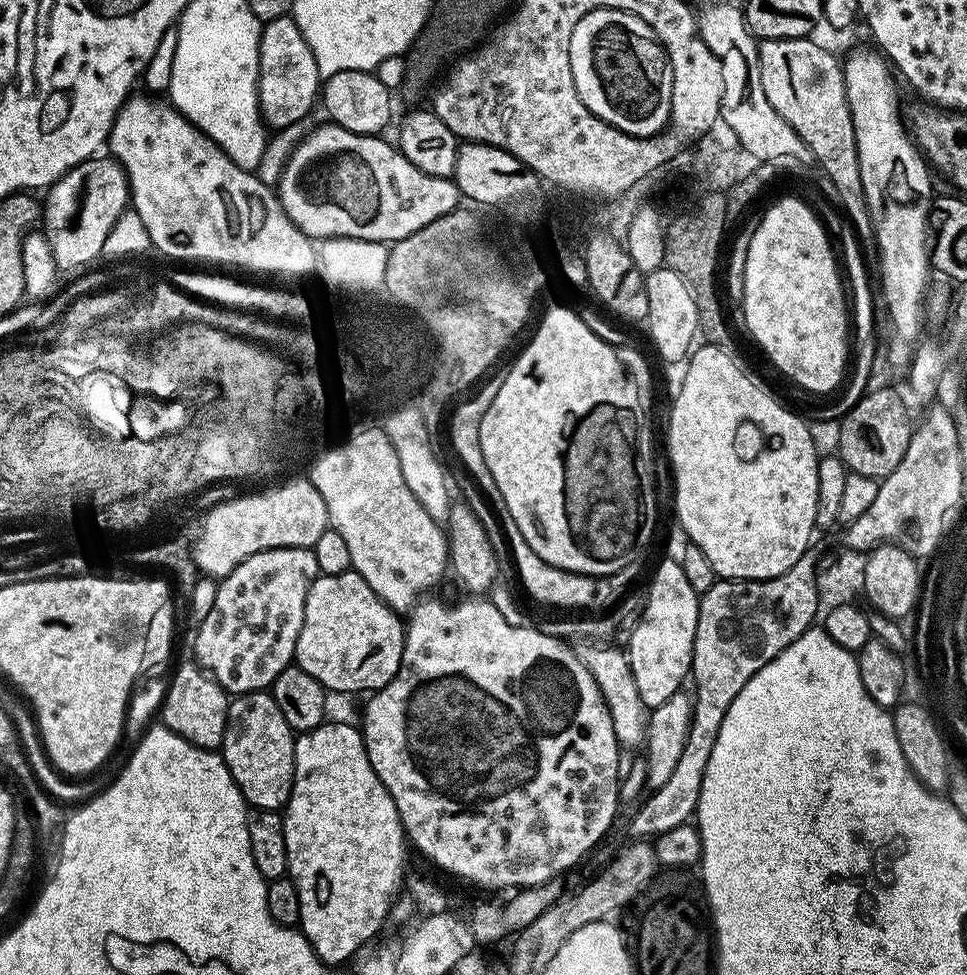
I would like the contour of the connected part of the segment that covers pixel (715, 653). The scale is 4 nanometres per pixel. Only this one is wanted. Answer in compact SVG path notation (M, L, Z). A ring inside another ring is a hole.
M809 545L790 570L774 579L722 578L700 596L690 673L696 686L696 696L694 692L686 746L668 783L651 791L650 798L637 807L639 810L630 824L633 837L655 838L687 823L695 815L706 763L713 753L718 730L731 702L762 666L768 665L790 642L796 641L814 624L818 605L818 562L822 553L821 547L817 546Z

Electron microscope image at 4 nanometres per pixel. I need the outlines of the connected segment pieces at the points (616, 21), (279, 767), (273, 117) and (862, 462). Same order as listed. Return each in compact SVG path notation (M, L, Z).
M595 8L590 10L574 26L574 34L570 34L570 70L574 74L574 86L578 90L578 98L599 120L605 120L607 124L614 125L618 130L622 130L631 136L658 136L669 127L672 119L672 65L668 63L668 53L665 52L659 40L656 39L656 32L642 18L638 18L632 12L623 12L617 8Z
M271 691L241 692L229 699L222 755L238 790L244 795L245 804L256 810L261 808L280 810L287 805L292 793L295 745L296 736L286 722L286 714L282 714L278 702L272 697Z
M291 15L283 16L277 20L267 21L260 29L260 81L258 82L258 102L260 103L260 116L269 129L288 128L291 124L296 124L308 111L312 108L312 103L317 103L318 93L322 88L322 77L318 74L318 66L314 62L314 54L310 50L310 46L306 42L306 38L302 38L302 30L298 30L296 21L292 19Z
M874 388L865 391L860 401L839 421L838 455L849 472L880 480L890 475L906 454L913 432L914 417L908 413L903 398L894 389Z

